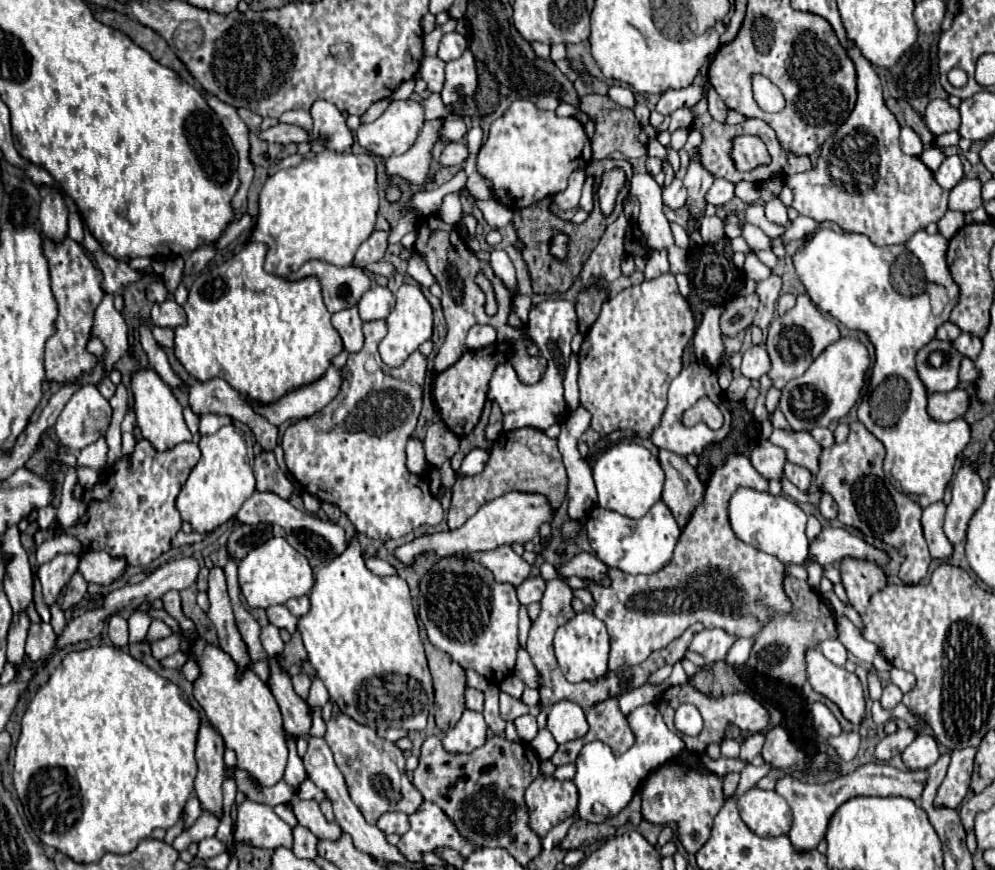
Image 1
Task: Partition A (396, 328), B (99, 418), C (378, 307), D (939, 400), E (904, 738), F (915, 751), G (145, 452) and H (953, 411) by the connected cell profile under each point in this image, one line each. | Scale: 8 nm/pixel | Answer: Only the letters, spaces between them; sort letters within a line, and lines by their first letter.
A
B
C
D H
E
F
G

